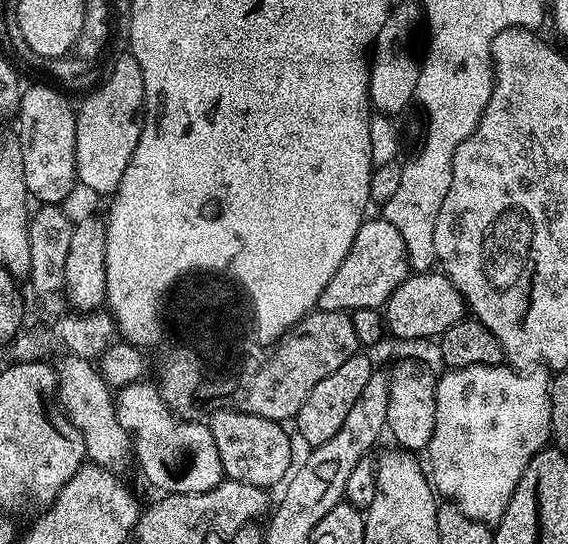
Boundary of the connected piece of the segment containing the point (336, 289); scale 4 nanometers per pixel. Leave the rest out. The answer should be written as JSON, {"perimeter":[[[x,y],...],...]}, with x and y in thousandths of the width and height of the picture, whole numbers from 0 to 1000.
{"perimeter":[[[676,397],[651,399],[632,419],[611,471],[563,540],[560,568],[620,574],[632,566],[662,570],[676,564],[688,537],[695,537],[695,529],[702,529],[702,522],[710,522],[722,502],[717,456],[695,412],[688,412]]]}

